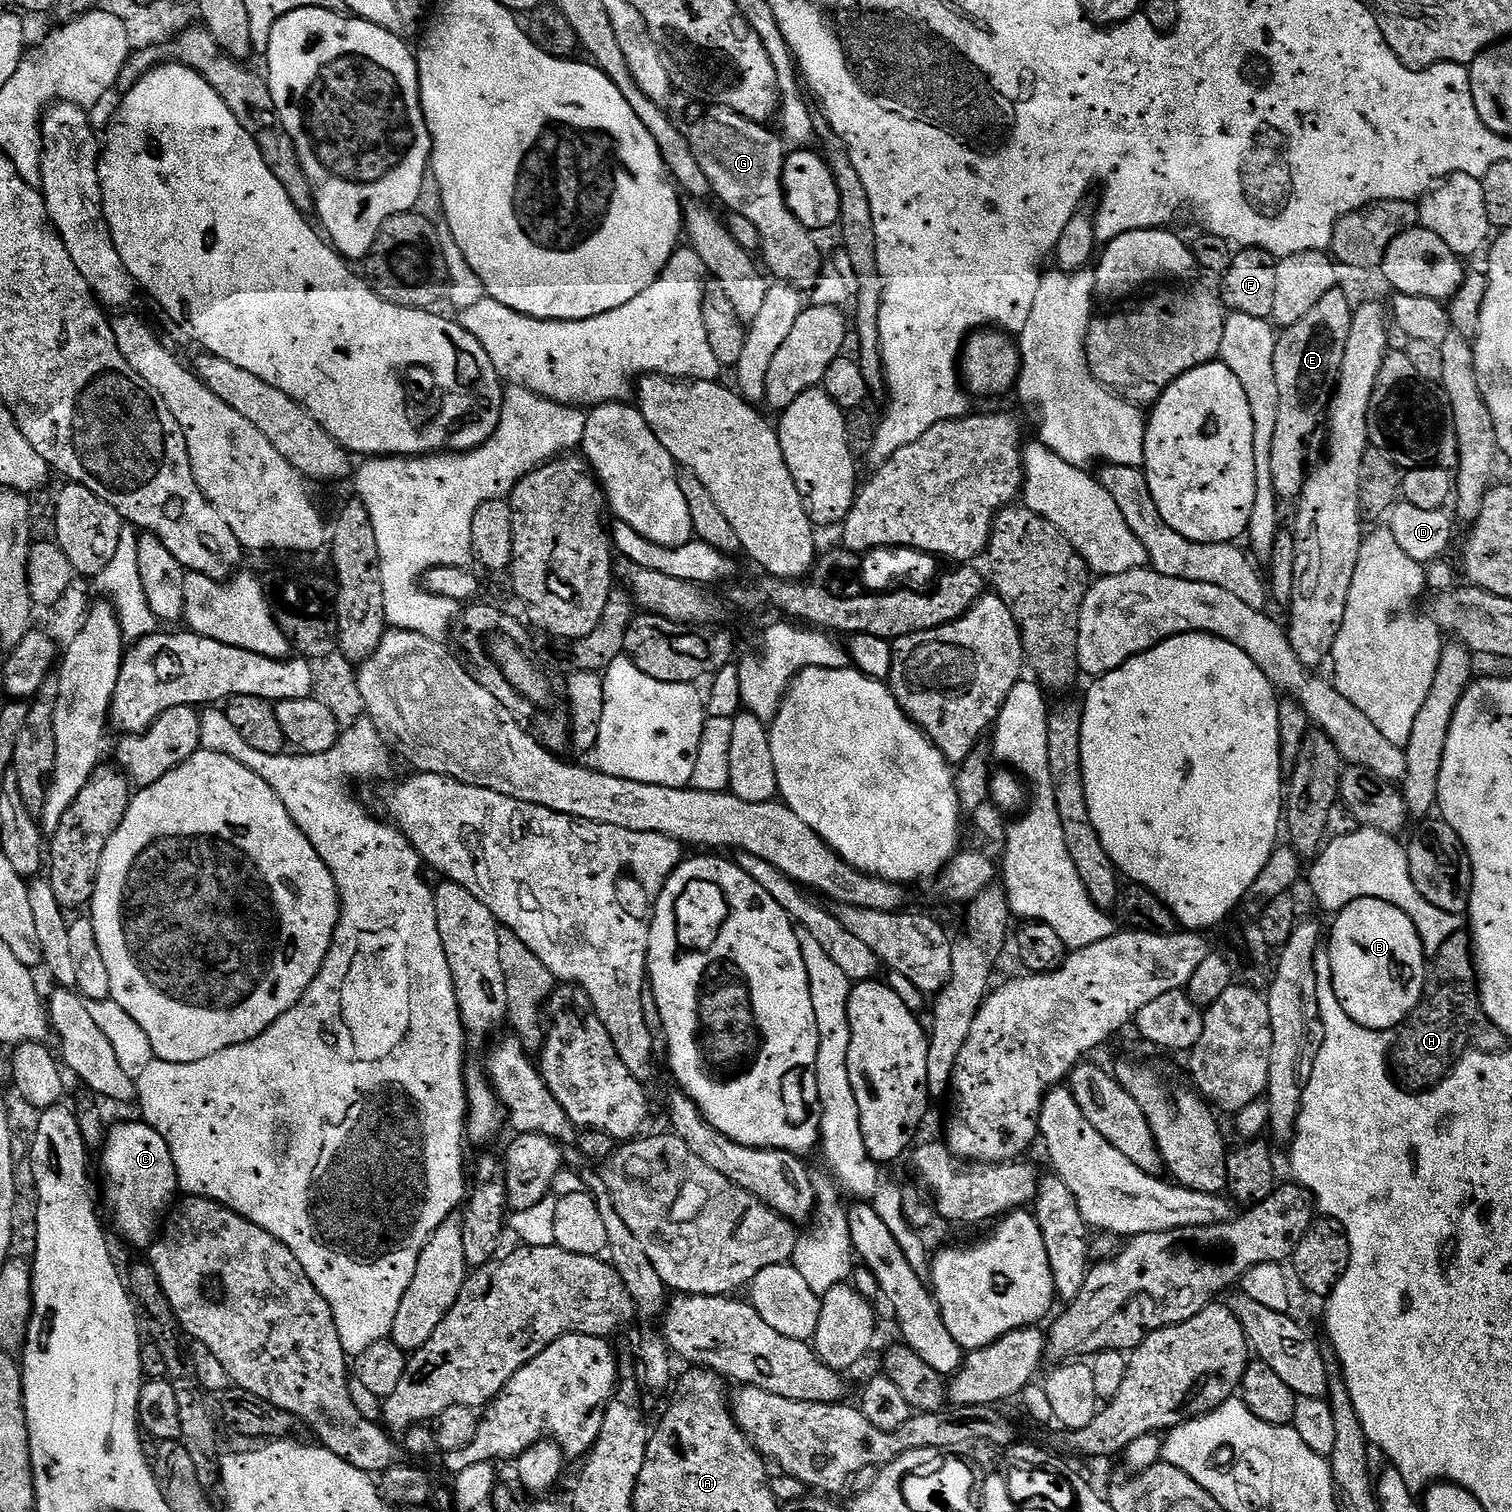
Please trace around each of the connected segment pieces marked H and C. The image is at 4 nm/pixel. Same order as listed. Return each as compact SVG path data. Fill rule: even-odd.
M1441 983L1427 993L1420 1004L1404 1019L1390 1049L1390 1068L1405 1089L1422 1092L1435 1088L1449 1072L1458 1057L1469 1047L1468 1035L1476 1015L1481 1015L1480 993L1471 983Z
M143 1122L111 1125L104 1140L102 1155L102 1200L108 1203L117 1230L136 1247L151 1249L170 1215L174 1204L172 1195L178 1192L176 1167L174 1158L170 1158L166 1138Z

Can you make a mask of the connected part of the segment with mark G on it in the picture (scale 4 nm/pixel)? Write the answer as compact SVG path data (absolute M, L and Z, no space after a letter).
M683 94L673 95L666 111L690 142L698 166L710 178L712 196L720 199L728 212L742 214L758 228L763 267L772 271L777 281L794 284L801 290L811 289L822 271L820 248L812 237L815 235L798 222L784 197L785 141L775 131L772 133L771 127L755 124L729 108L702 106L701 101Z

